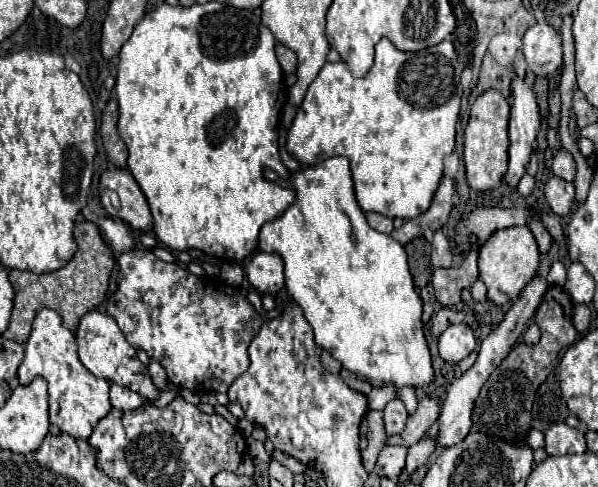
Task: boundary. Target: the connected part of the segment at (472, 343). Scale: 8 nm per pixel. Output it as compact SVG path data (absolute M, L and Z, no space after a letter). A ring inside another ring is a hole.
M454 323L438 337L438 351L444 361L458 363L468 353L472 353L474 347L476 347L476 339L466 323Z

